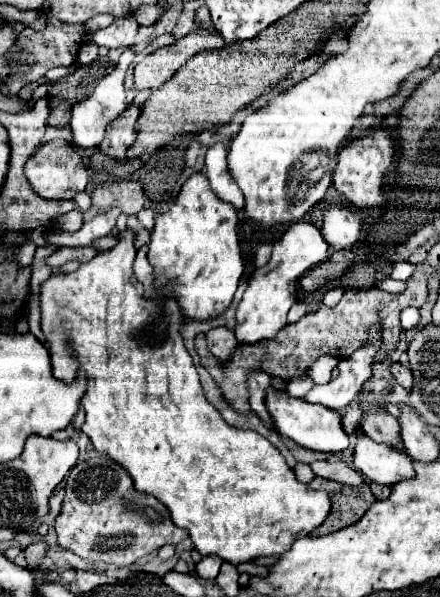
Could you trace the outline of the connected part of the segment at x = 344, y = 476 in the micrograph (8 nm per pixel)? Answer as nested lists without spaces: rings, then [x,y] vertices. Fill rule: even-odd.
[[[312,462],[310,466],[312,466],[312,470],[314,470],[316,476],[324,476],[328,480],[336,480],[336,482],[350,484],[350,486],[362,484],[360,472],[356,472],[346,462]]]

